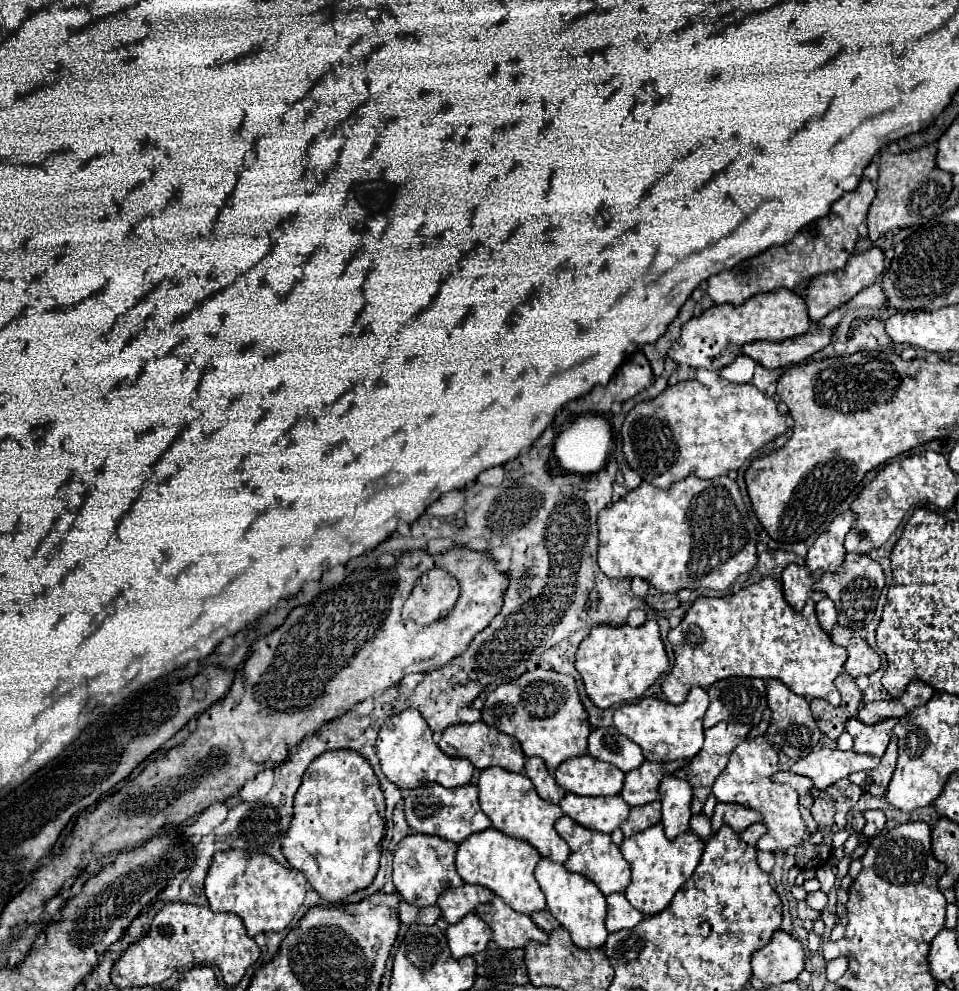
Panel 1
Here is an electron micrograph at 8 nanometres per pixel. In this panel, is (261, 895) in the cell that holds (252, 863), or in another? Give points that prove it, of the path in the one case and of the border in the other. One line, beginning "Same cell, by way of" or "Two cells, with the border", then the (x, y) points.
Same cell, by way of (252, 879)

